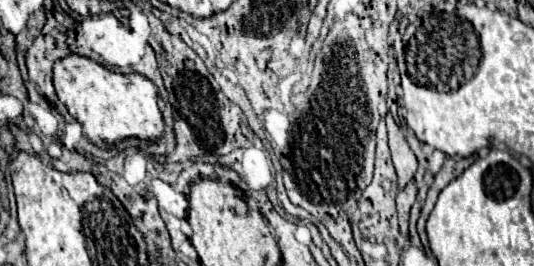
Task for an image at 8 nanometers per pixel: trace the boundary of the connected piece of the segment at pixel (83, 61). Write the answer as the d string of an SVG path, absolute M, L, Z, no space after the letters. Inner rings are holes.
M72 54L54 64L54 88L60 102L66 104L68 112L82 124L82 130L88 136L88 140L98 148L114 146L126 138L156 142L158 138L164 136L164 120L158 108L158 88L140 74L116 74L90 58Z

